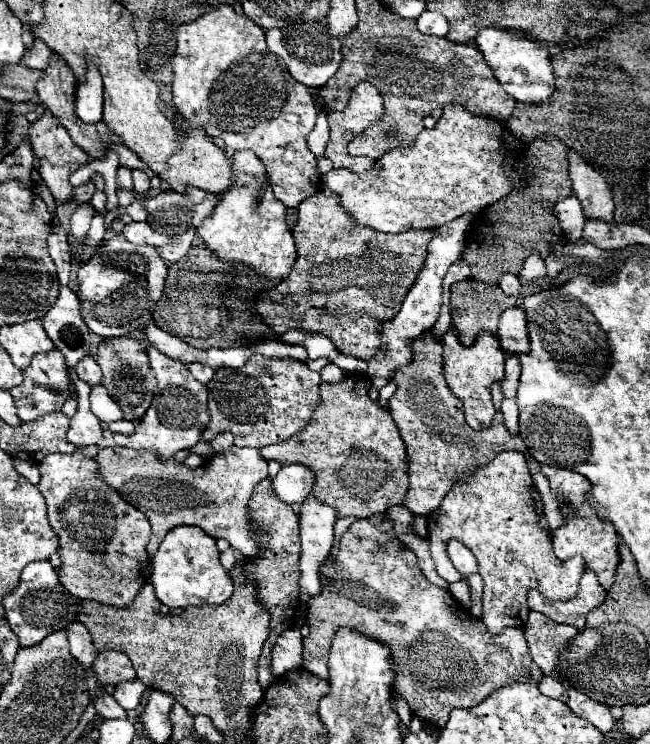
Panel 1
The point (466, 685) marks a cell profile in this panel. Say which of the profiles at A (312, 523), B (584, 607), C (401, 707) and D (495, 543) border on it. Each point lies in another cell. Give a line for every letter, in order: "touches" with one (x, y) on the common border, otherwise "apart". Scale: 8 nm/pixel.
A: touches (320, 579)
B: apart
C: touches (407, 703)
D: touches (501, 632)

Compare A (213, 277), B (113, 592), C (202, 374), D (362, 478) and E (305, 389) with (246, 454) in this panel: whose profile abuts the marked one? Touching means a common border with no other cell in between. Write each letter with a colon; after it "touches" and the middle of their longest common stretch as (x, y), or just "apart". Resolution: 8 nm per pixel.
A: apart
B: touches (128, 502)
C: apart
D: touches (262, 455)
E: touches (246, 447)

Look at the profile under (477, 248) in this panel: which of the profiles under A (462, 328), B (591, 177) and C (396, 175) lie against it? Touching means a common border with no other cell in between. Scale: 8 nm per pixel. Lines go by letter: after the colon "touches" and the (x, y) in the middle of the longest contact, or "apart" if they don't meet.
A: touches (482, 282)
B: touches (568, 171)
C: touches (502, 197)

